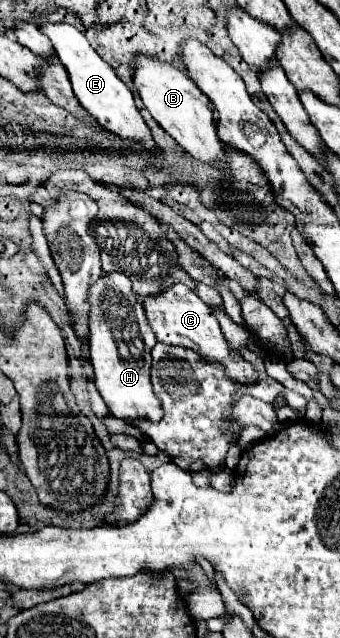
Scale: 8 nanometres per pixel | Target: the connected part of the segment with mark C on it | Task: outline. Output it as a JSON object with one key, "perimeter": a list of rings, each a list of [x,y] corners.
{"perimeter":[[[174,283],[160,293],[144,297],[144,311],[146,311],[148,323],[154,329],[160,343],[194,349],[200,355],[204,355],[208,361],[226,365],[230,379],[236,379],[238,383],[258,379],[256,371],[240,355],[232,355],[232,351],[228,351],[228,343],[220,331],[220,325],[216,323],[216,317],[212,315],[212,309],[184,283]]]}

